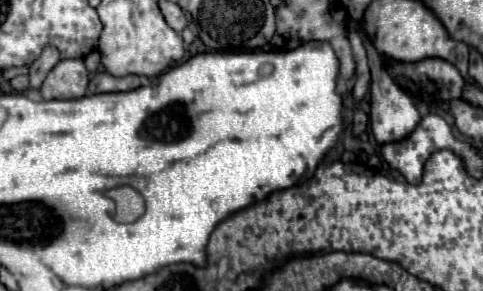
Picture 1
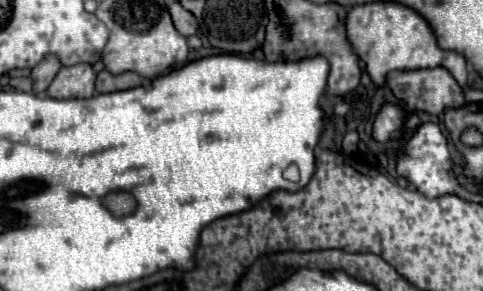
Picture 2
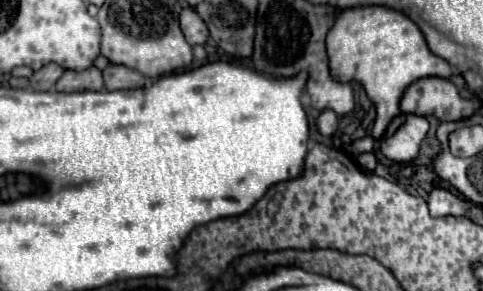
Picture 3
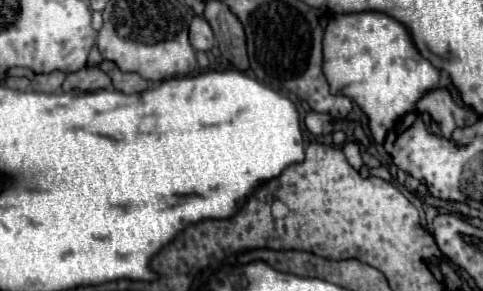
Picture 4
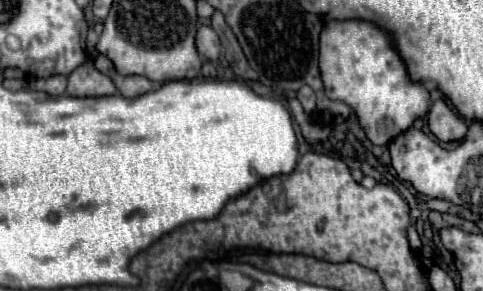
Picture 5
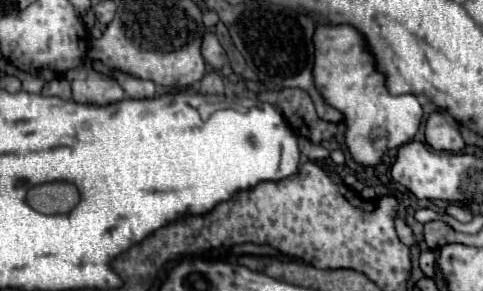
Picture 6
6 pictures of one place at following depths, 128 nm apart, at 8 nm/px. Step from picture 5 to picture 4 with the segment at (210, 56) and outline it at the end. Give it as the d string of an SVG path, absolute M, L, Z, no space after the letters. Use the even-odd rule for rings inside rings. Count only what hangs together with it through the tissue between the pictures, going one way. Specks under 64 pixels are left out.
M194 16L190 22L190 44L194 50L204 50L204 52L214 46L212 28L202 16Z

